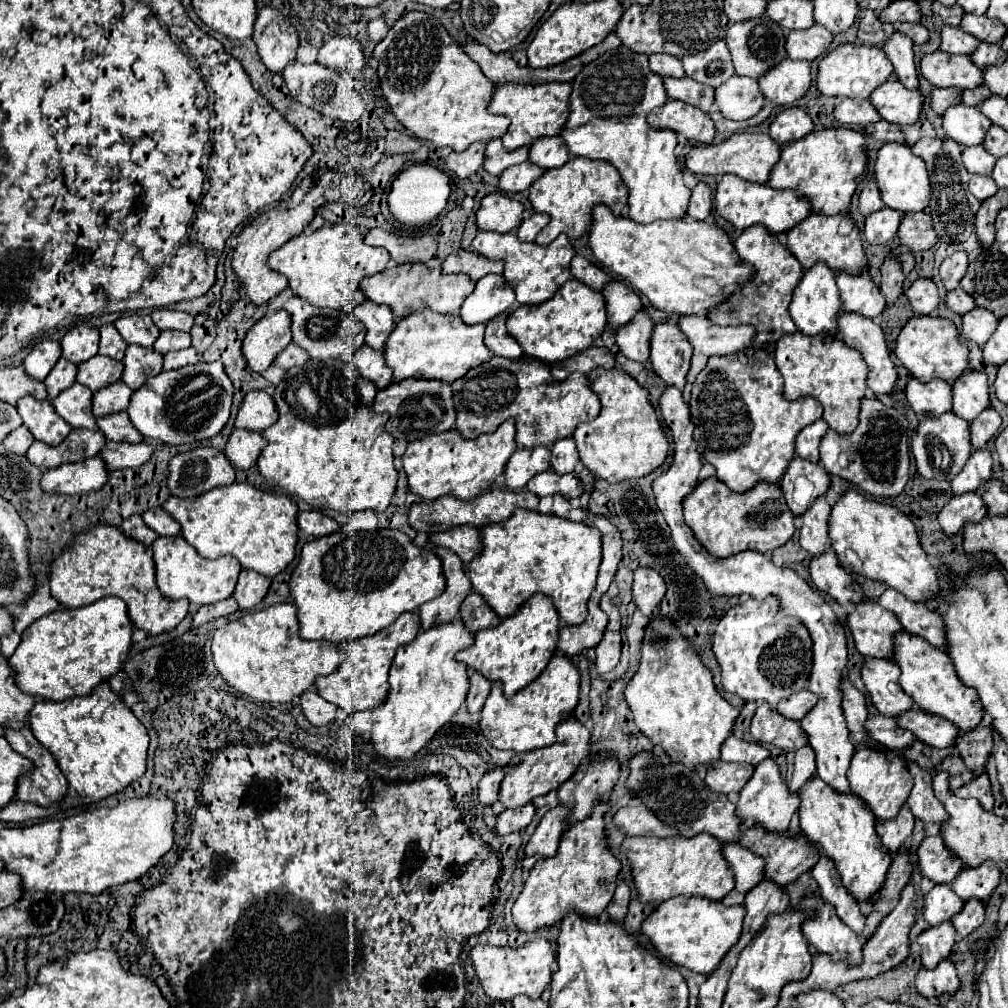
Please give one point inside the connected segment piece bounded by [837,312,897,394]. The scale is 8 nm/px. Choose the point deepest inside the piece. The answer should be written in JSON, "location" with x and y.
{"location":[860,333]}

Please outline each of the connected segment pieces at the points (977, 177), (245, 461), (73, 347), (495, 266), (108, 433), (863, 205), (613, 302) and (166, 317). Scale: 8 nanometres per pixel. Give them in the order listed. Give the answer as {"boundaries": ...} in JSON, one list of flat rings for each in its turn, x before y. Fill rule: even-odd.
{"boundaries":[[[971,174,969,180,969,190,975,194,977,200,987,200,997,192,997,184,993,182,991,176,983,176,983,174]],[[233,430,233,434,229,436,225,454,235,468,247,470,257,464,263,448,265,448,265,438,259,432]],[[85,324,75,326,63,336,61,348,63,348,63,358,67,358,73,364,81,364,81,362,85,362,97,354,99,330,89,328]],[[469,250,453,252,443,262,443,274,467,274,473,282,483,278,489,272,503,272,503,260,489,260,483,256,477,256]],[[117,412,117,414,109,414,103,418,97,418,99,430,105,434,107,440,113,442,143,442,141,432,131,424,127,412]],[[869,182,869,184,863,188,861,196,859,196,859,212,861,212,863,218,867,218,869,214,879,212,881,208,885,208,885,204,883,204,883,200,881,200,881,196,879,196,877,184,875,184,875,182]],[[613,280,609,284,609,290,603,292,603,296,605,296,605,302,607,302,609,328,613,332,627,326,643,310,639,294,631,286,627,286,625,282]],[[167,308,153,310,151,318,159,326,159,330,179,330,179,332,189,332,195,322,195,318,191,318,191,314,167,310]]]}

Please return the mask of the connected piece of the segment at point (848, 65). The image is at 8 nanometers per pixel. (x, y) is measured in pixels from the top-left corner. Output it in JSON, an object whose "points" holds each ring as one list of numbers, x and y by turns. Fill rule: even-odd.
{"points":[[839,44,827,56,821,58,817,70,817,90,825,96,847,96,847,98,869,98,877,84,883,84,893,66,885,56,883,46,859,46,859,44]]}

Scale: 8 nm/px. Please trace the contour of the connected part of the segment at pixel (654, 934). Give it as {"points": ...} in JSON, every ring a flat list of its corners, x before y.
{"points":[[675,896,661,902,643,920,641,934,647,936,653,948,673,964,685,966,693,972,709,974,719,966,725,952,739,940,743,918,745,918,745,908,741,904,725,906,717,900]]}

